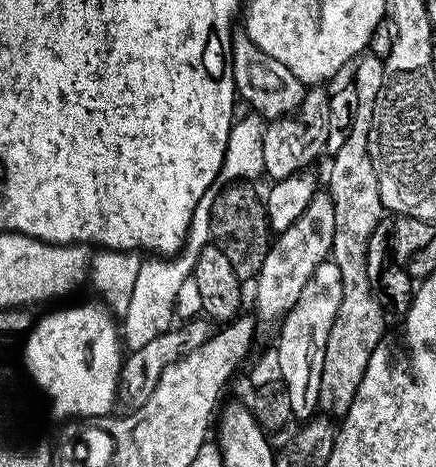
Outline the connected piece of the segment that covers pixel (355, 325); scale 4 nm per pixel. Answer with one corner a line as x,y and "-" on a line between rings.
365,54
356,61
357,73
351,77
351,83
359,94
359,108
355,114
354,122
350,125
350,133
339,151
331,156
333,165
329,168
329,185
327,191
333,199
335,206
335,238
331,259
339,266
339,274
343,278
343,302
339,302
339,314
335,314
335,322
331,326
331,334
327,334
327,346
323,358
323,374
319,382
319,394
316,403
321,403
321,408
330,417
344,417
351,406
355,394
359,390
359,382
363,382
363,374
369,368
371,354
377,344
382,343
385,332
386,309
381,307
381,299
373,290
373,283
367,274
367,250
371,242
371,233
383,218
381,199
379,198
379,182
375,178
375,166
371,162
369,153
369,137
375,123
375,113
379,108
382,92
385,90
385,62
371,54

